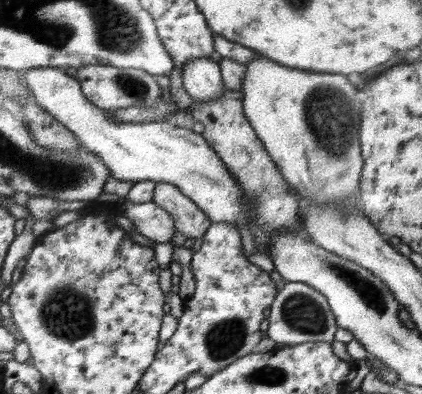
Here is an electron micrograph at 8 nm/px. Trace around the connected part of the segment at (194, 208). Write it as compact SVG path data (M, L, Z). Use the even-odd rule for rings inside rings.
M156 182L153 194L152 202L172 216L178 234L192 240L204 236L212 223L210 218L179 188L170 183Z

